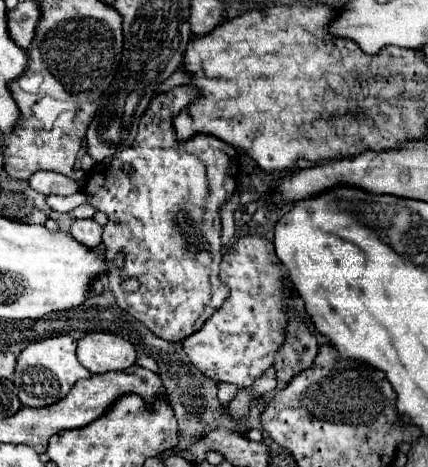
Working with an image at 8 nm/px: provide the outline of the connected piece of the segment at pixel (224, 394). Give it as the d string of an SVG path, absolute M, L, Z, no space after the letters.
M218 384L218 400L222 406L226 406L236 394L238 394L238 386L232 386L232 384Z

